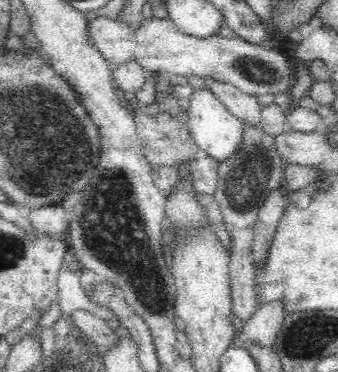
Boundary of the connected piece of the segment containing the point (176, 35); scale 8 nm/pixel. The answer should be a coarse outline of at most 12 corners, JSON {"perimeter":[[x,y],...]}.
{"perimeter":[[168,18],[134,29],[88,21],[112,68],[210,78],[252,96],[287,92],[283,53],[236,36],[186,35]]}

